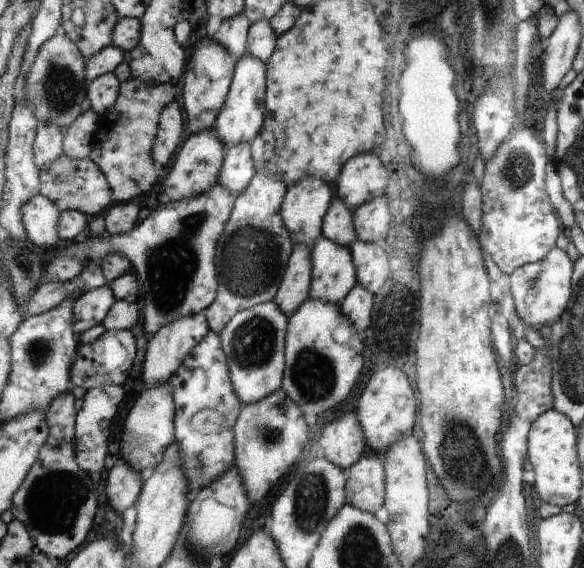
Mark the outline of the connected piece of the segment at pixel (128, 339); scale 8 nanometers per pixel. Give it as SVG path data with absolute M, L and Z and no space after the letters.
M106 330L98 339L89 344L80 343L72 369L73 386L95 389L106 385L124 385L136 356L136 340L130 330Z

